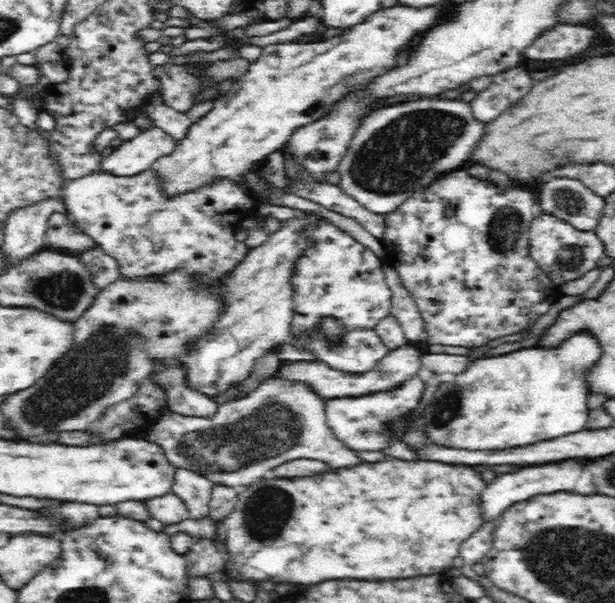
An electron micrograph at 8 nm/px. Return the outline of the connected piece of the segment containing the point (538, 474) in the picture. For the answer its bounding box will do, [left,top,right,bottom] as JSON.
[482,459,582,521]

